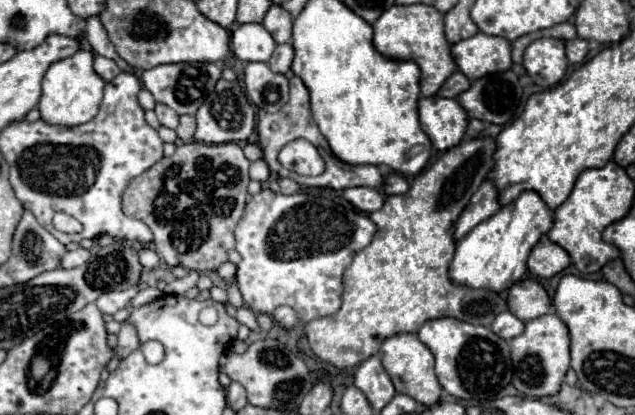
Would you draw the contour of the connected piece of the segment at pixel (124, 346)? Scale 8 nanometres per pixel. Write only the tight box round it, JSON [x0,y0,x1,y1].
[116,322,140,360]

